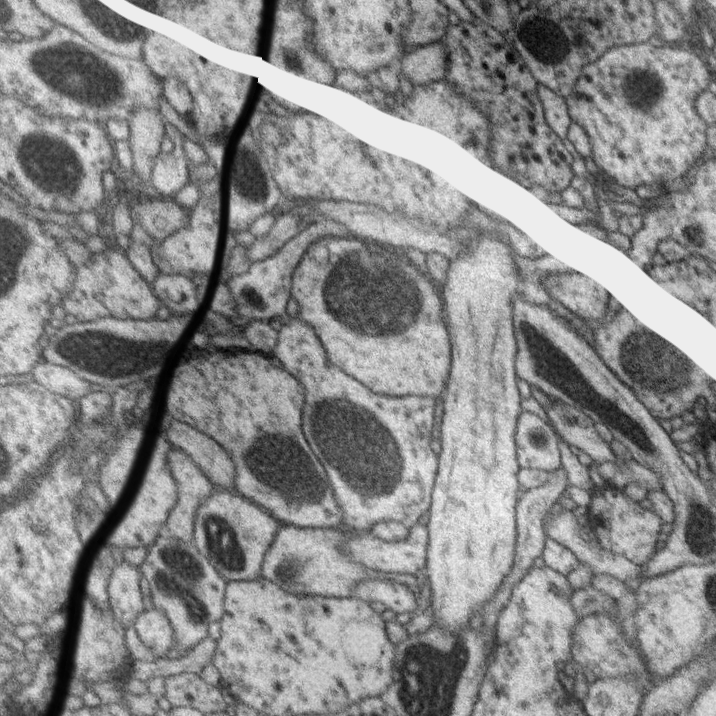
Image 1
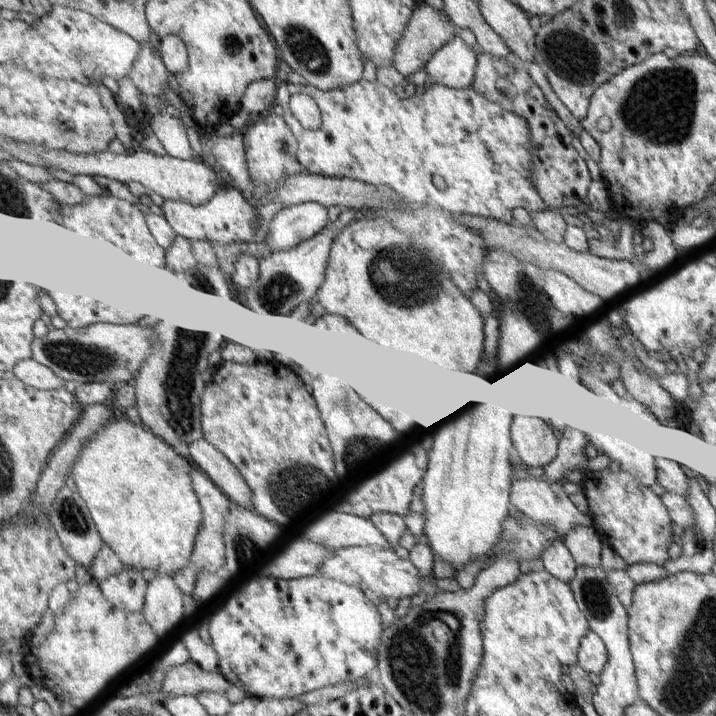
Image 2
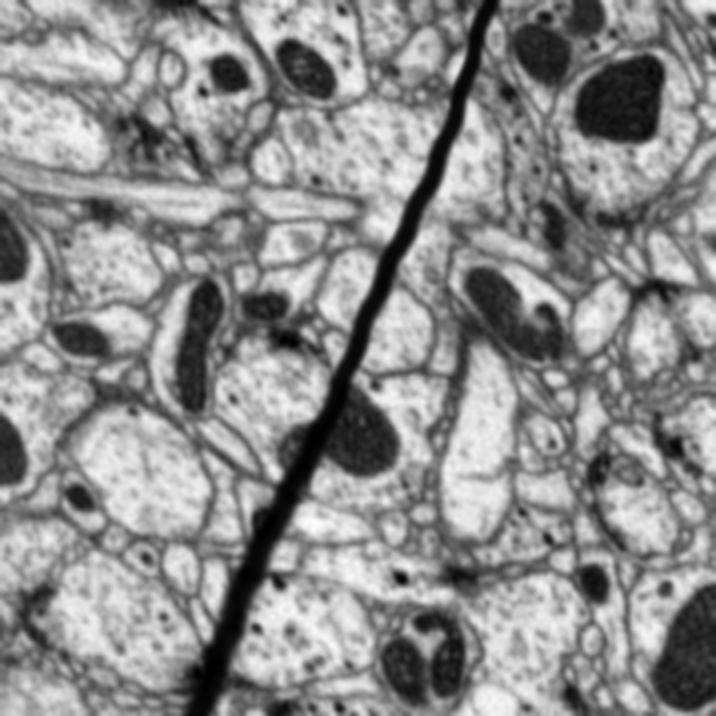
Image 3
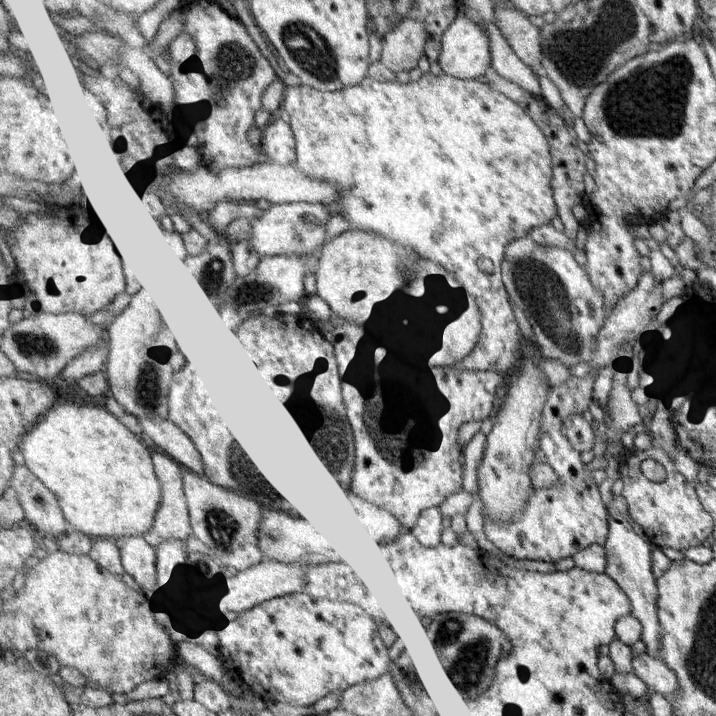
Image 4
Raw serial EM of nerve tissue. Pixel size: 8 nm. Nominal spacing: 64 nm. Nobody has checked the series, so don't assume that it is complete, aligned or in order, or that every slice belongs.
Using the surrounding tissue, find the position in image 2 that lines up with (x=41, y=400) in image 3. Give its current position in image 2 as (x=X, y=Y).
(x=29, y=410)

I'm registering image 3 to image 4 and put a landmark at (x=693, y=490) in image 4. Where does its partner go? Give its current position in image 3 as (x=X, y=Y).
(x=669, y=494)

